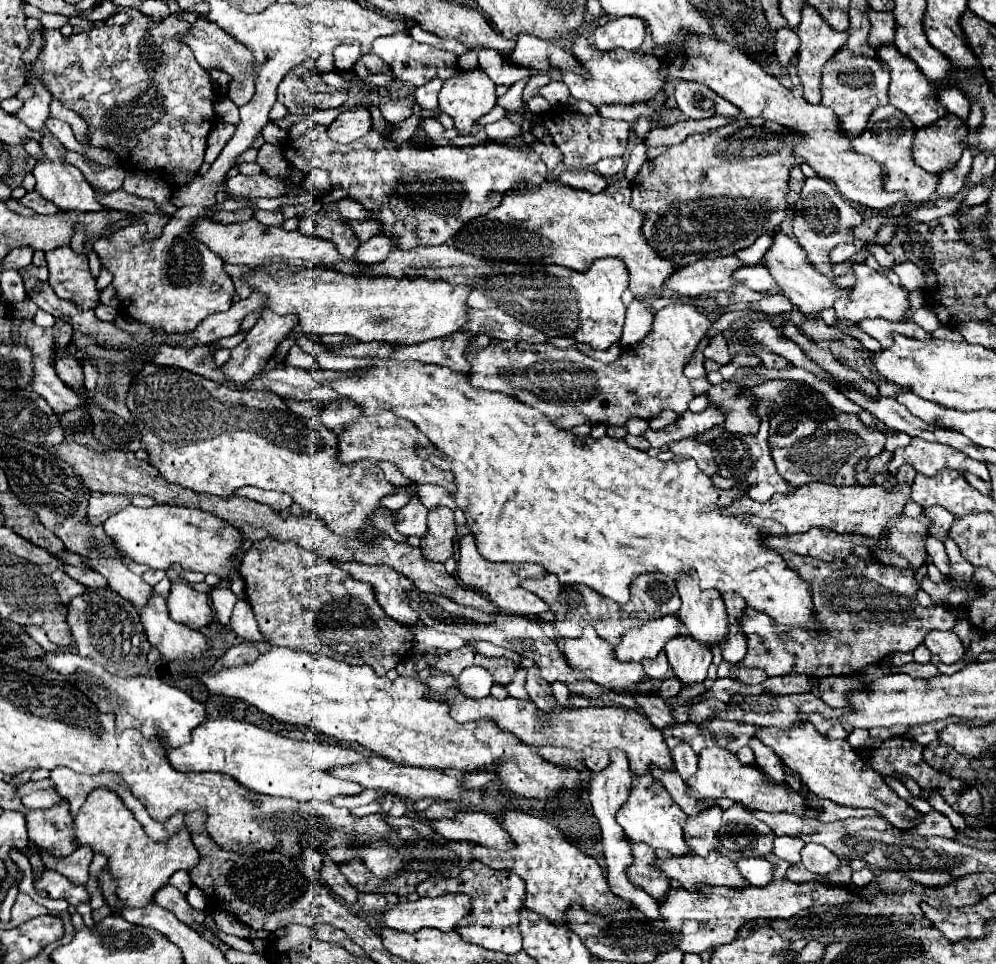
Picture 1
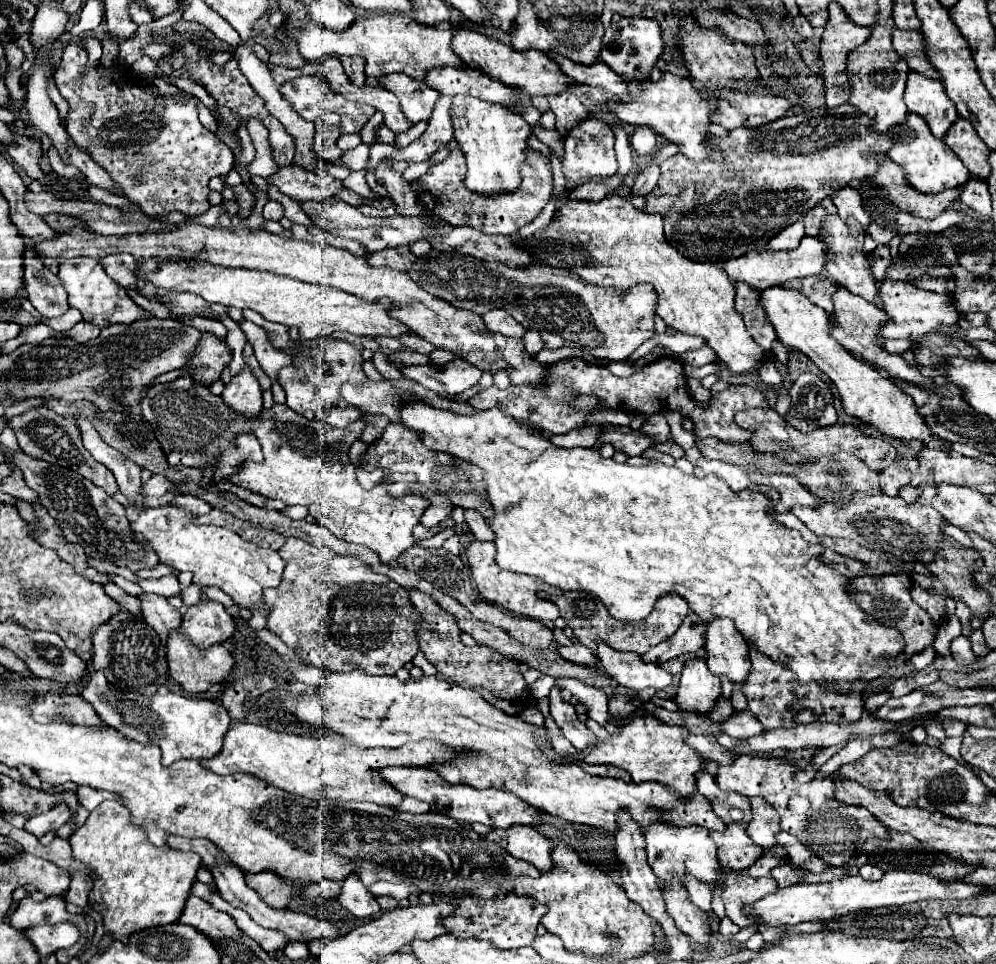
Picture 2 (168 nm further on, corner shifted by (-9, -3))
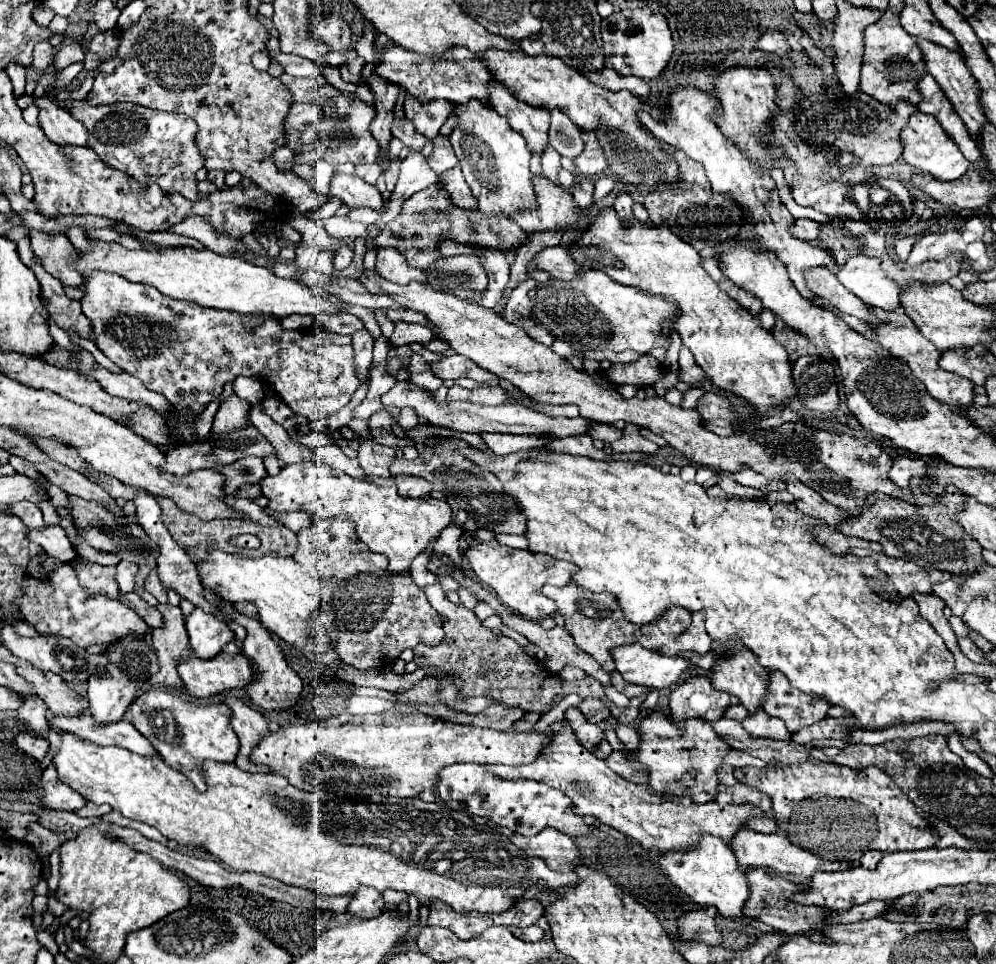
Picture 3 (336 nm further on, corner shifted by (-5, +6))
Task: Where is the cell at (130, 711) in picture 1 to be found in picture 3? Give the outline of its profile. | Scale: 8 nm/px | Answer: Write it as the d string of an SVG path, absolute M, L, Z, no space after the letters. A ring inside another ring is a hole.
M154 688L138 696L126 714L130 714L134 728L160 752L162 760L168 766L180 770L196 786L196 790L206 788L202 774L198 774L198 766L204 760L234 762L240 748L238 738L230 726L230 708L226 704L194 704Z

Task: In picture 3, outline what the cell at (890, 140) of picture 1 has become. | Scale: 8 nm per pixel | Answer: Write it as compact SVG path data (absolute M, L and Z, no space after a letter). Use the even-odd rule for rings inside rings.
M914 112L906 124L906 128L902 128L900 132L900 144L902 144L902 158L922 170L928 172L930 176L934 176L936 180L948 182L948 180L956 180L960 178L966 170L968 170L968 162L962 156L962 152L958 150L958 146L954 146L954 142L950 142L950 138L946 138L946 132L938 126L936 118L930 114L922 114L922 112Z

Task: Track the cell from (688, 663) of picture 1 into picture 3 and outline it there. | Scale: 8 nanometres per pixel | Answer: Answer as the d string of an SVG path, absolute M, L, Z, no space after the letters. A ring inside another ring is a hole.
M690 676L684 684L678 684L668 700L674 722L682 726L686 718L704 718L718 720L728 708L730 696L722 690L716 690L708 676Z

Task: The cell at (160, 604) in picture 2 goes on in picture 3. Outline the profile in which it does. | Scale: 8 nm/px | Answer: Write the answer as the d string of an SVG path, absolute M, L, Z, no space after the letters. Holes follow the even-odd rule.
M162 604L162 618L164 624L152 630L152 646L160 660L160 672L150 676L154 686L174 686L182 688L182 680L176 672L176 658L190 652L188 646L188 632L184 628L184 616L178 606Z

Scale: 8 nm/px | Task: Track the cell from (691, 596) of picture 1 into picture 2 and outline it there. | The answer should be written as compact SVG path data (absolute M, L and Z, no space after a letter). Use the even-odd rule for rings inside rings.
M716 619L706 629L706 665L712 675L726 677L730 683L744 685L750 673L750 653L746 639L730 623L730 619Z

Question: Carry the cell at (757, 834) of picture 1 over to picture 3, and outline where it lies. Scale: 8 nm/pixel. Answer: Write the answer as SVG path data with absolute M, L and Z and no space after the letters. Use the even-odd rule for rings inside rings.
M736 784L736 786L730 786L724 791L720 792L715 799L720 805L732 804L750 804L750 806L756 806L760 808L762 812L772 812L772 800L768 794L752 788L752 786L746 786L746 784Z

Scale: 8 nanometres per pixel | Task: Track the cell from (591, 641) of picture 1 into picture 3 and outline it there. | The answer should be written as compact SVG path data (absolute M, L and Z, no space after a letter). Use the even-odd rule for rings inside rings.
M626 644L612 648L612 660L616 670L626 682L662 690L680 680L680 674L688 670L688 662L680 656L664 656L638 644Z

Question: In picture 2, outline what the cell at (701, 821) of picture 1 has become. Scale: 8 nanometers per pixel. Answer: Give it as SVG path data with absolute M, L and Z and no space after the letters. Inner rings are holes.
M730 823L726 831L722 833L712 833L710 835L714 839L714 843L718 845L718 859L724 867L728 869L748 869L750 865L754 865L762 855L766 855L768 851L762 851L748 835L746 835L746 827L740 823Z

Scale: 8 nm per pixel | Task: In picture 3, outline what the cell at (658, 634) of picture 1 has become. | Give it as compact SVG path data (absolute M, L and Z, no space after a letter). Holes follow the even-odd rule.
M694 612L692 624L686 628L670 646L660 648L662 654L676 654L678 650L696 650L696 652L708 652L712 646L712 640L704 628L704 614Z

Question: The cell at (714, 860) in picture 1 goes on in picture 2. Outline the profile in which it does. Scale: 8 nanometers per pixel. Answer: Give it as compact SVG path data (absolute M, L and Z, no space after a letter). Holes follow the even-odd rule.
M722 873L718 883L724 883L724 905L726 915L738 925L738 927L758 927L762 921L754 915L744 915L744 907L756 903L768 893L778 891L778 883L772 877L746 877L746 875L734 875L734 873Z

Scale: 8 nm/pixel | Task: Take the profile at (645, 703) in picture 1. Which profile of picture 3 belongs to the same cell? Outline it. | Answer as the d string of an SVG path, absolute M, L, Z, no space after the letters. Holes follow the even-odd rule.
M730 748L730 750L728 750L728 756L724 758L724 762L730 764L730 766L734 766L734 768L746 768L746 766L762 768L762 766L766 766L764 760L754 758L754 756L750 756L750 754L742 752L742 750L736 750L736 748Z

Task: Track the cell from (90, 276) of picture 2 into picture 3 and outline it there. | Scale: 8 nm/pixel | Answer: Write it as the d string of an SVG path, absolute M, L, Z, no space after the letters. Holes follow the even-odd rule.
M92 272L80 286L84 292L80 304L84 316L92 322L92 332L96 336L98 348L128 374L142 380L148 390L154 390L168 398L176 408L192 408L202 412L214 396L222 392L226 382L236 376L260 374L276 390L276 394L296 412L306 416L310 422L330 418L334 412L344 408L360 380L354 364L352 338L320 330L314 334L304 334L300 330L284 330L278 320L260 318L258 314L240 316L226 310L194 306L194 302L182 302L160 294L146 284L126 282L126 278L110 272Z

